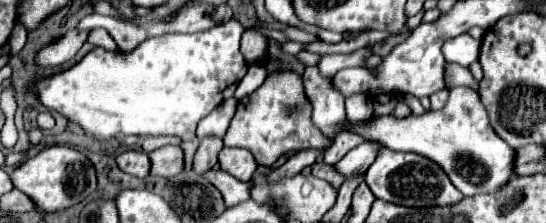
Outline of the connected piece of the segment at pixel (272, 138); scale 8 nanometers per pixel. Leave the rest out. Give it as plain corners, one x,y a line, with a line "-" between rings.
289,71
281,75
269,75
257,91
239,101
237,113
227,129
223,143
227,147
249,149
255,161
263,167
271,167
285,153
295,153
307,147
323,147
325,151
331,145
311,123
311,105
305,97
301,77

